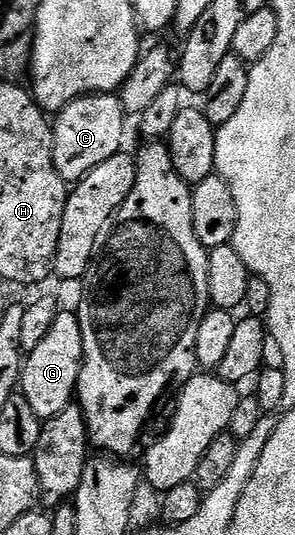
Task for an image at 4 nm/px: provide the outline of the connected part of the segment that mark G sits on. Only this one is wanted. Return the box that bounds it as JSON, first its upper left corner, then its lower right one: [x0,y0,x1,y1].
[19,310,83,421]

